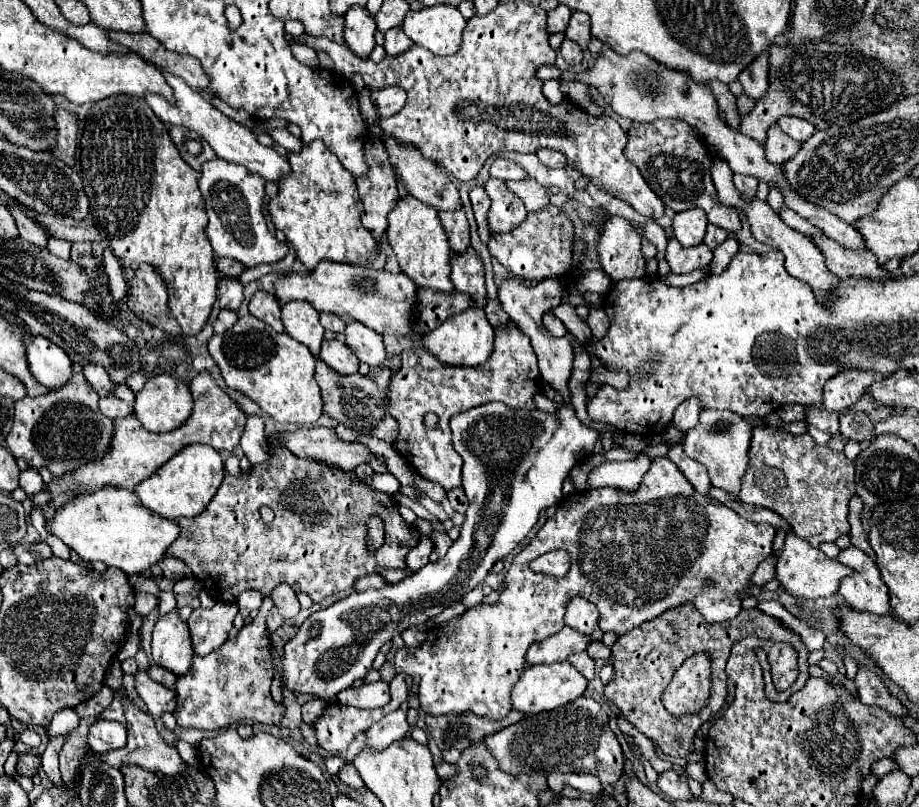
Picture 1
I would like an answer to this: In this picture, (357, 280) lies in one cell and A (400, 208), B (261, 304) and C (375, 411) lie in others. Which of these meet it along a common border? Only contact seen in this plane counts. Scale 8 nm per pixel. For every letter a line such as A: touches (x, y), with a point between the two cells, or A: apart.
A: touches (410, 278)
B: touches (276, 299)
C: apart

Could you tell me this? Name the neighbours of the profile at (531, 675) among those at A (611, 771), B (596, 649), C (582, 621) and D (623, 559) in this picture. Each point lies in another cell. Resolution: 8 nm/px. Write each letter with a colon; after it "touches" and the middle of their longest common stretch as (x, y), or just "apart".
A: touches (556, 707)
B: apart
C: apart
D: touches (512, 687)

